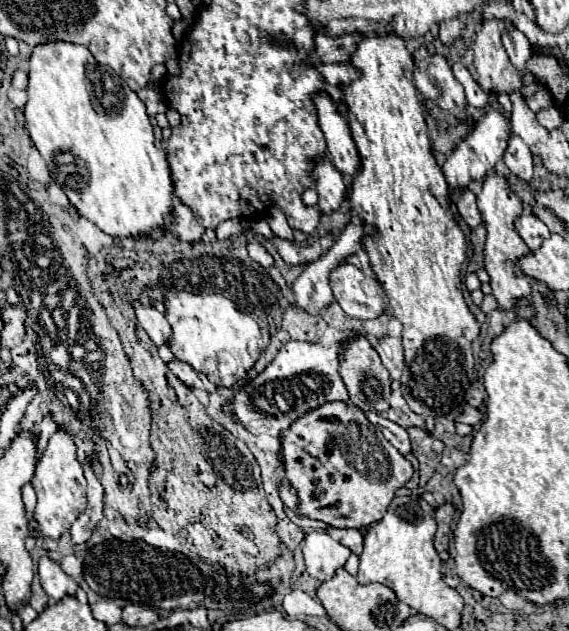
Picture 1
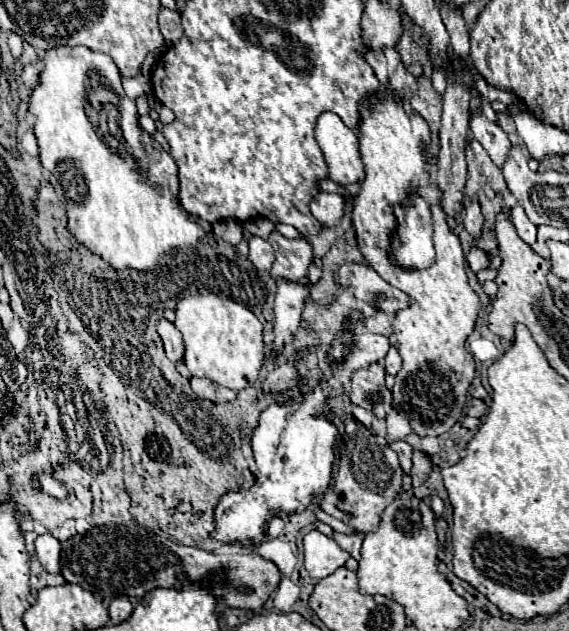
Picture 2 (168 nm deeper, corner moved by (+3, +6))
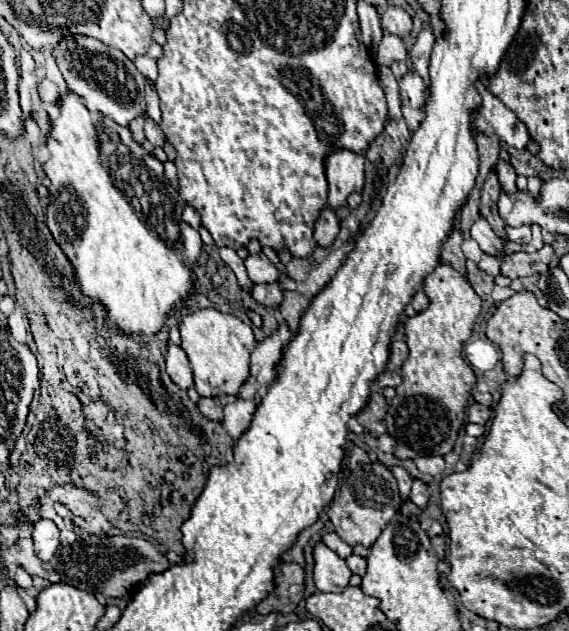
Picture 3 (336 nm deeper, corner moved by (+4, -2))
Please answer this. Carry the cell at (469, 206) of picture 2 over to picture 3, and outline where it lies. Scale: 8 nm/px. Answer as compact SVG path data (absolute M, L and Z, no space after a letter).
M477 218L475 224L471 226L471 238L479 244L479 248L485 252L485 254L491 254L491 256L503 256L503 248L507 244L507 240L501 240L487 224L485 218Z

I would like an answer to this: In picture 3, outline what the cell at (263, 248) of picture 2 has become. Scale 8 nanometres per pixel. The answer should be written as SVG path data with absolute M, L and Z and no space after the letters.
M251 254L247 260L245 260L245 268L249 272L249 278L253 284L259 284L259 282L277 282L279 278L279 270L273 266L273 262L263 254Z

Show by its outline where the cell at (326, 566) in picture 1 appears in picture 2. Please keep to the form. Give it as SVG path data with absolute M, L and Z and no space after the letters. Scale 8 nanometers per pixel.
M312 530L304 536L304 564L312 578L322 580L330 576L336 568L344 566L348 558L350 554L322 532Z

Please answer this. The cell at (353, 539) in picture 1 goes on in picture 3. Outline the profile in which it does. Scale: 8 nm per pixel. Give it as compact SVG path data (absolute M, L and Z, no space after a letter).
M351 554L351 556L347 556L347 558L345 558L345 562L347 562L347 566L351 568L351 572L353 572L353 574L363 576L363 574L365 574L365 570L367 570L367 562L365 562L365 558L363 558L363 556Z

